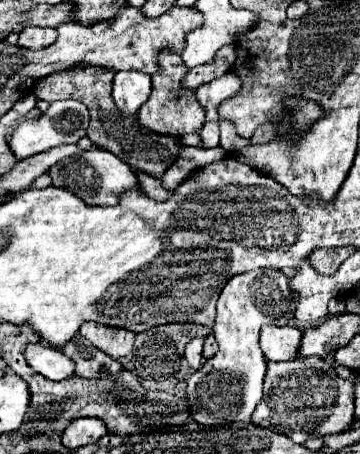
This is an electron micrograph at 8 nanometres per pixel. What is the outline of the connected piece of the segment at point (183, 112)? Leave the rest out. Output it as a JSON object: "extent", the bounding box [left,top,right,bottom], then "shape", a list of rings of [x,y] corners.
{"extent":[139,51,205,137],"shape":[[[161,51],[159,57],[159,71],[153,75],[153,91],[147,99],[147,103],[139,109],[141,125],[153,129],[161,135],[173,135],[183,137],[187,133],[199,133],[205,121],[205,111],[195,99],[195,93],[191,89],[181,87],[181,77],[187,73],[187,65],[183,59],[173,51]]]}

